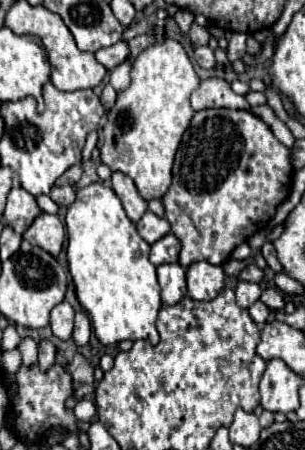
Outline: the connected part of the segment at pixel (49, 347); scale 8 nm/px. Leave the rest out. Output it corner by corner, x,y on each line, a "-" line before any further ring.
42,340
40,342
40,352
38,352
38,368
40,372
46,372
54,366
54,356
56,356
56,348
52,342

